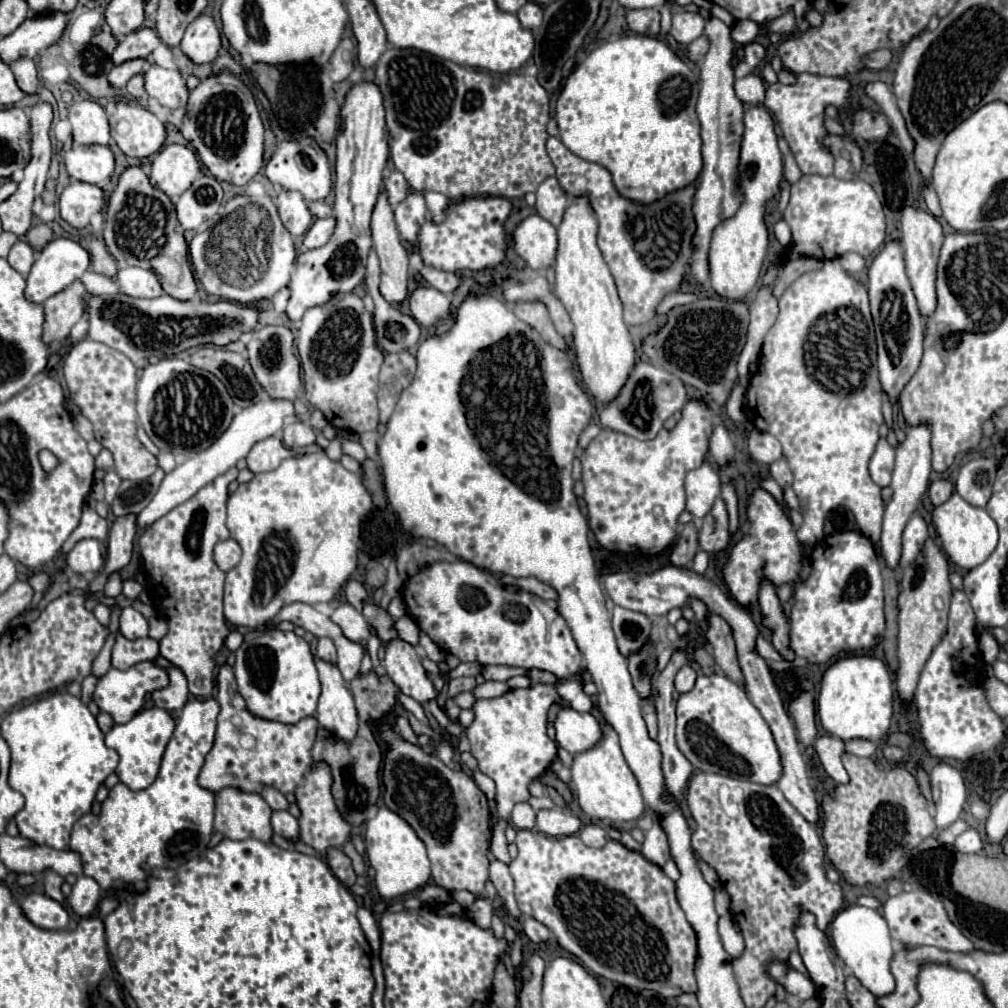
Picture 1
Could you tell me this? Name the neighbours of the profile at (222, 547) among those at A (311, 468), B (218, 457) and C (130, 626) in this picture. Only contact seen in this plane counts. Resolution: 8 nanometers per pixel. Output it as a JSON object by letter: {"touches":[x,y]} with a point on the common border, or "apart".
{"A":{"touches":[241,553]},"B":"apart","C":"apart"}

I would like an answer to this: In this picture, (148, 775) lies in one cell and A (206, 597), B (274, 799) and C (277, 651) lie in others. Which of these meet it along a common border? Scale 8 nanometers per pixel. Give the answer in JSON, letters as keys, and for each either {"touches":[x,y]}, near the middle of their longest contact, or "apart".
{"A":"apart","B":"apart","C":"apart"}

